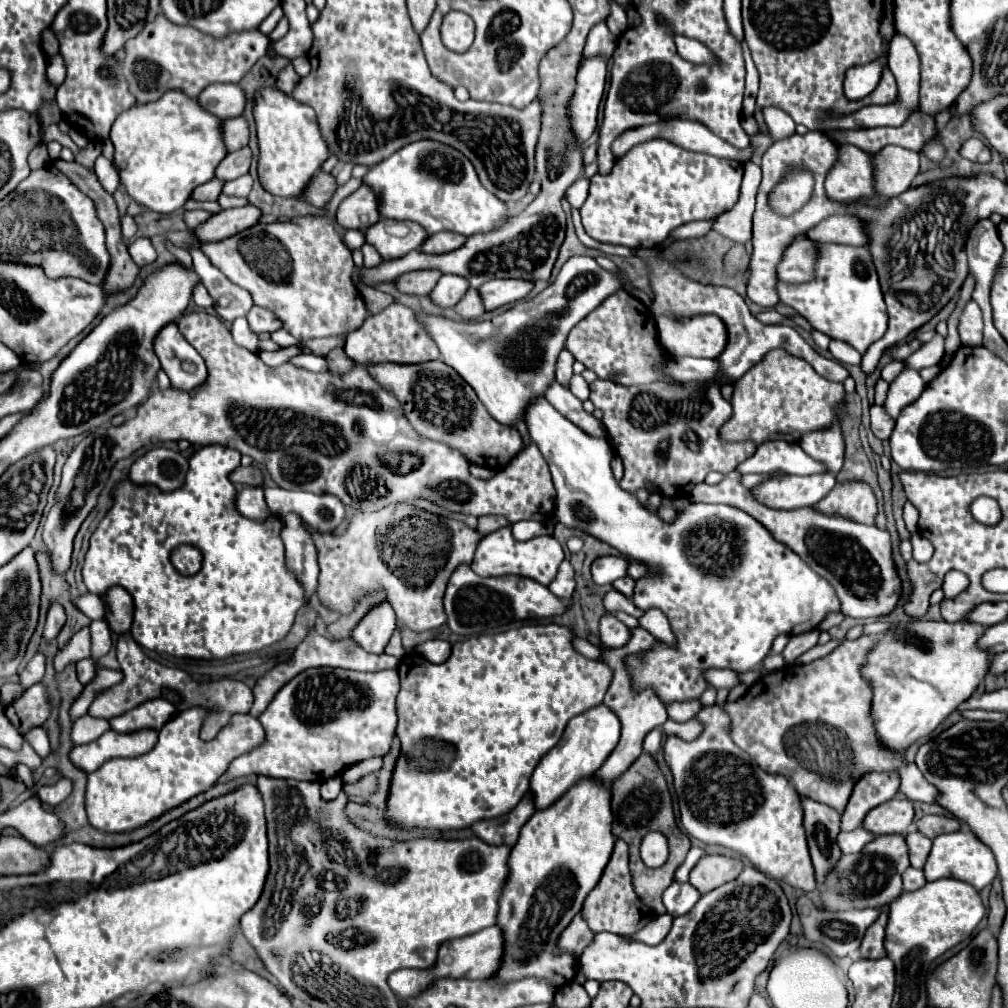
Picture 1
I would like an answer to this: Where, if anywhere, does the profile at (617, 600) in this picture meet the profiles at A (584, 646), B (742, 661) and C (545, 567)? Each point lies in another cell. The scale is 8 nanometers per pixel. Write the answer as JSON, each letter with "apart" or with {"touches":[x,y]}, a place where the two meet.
{"A":"apart","B":{"touches":[636,605]},"C":"apart"}

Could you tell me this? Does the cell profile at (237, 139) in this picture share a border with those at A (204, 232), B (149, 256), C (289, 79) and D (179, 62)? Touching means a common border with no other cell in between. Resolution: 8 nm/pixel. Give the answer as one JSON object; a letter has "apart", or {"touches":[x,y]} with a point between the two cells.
{"A":"apart","B":"apart","C":"apart","D":"apart"}

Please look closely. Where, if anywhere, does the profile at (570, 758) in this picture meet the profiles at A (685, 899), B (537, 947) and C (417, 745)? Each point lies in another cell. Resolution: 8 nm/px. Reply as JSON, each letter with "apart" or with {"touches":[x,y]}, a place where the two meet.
{"A":"apart","B":{"touches":[565,791]},"C":{"touches":[559,740]}}

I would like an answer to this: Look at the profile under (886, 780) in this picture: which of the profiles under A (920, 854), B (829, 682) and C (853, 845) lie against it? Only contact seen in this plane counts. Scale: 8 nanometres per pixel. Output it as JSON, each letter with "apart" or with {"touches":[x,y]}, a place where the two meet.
{"A":"apart","B":{"touches":[869,774]},"C":{"touches":[851,830]}}

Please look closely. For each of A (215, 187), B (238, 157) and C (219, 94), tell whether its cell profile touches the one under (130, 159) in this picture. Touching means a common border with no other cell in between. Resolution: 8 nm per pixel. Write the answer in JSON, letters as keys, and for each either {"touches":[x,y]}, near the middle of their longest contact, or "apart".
{"A":{"touches":[200,186]},"B":{"touches":[219,163]},"C":{"touches":[208,110]}}

